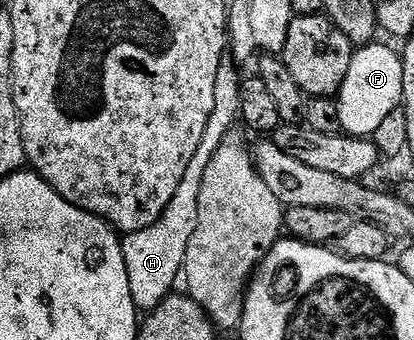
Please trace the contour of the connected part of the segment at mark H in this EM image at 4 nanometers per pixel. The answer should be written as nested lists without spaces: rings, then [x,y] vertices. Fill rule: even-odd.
[[[231,49],[224,50],[218,66],[217,79],[214,82],[214,110],[206,124],[205,135],[198,144],[190,165],[179,185],[178,192],[158,221],[146,229],[123,237],[123,255],[126,257],[127,275],[130,279],[130,292],[139,311],[151,312],[173,291],[173,284],[183,271],[186,248],[197,230],[198,195],[201,191],[202,178],[214,153],[218,150],[226,132],[235,127],[241,110],[241,81],[239,65],[233,58]]]

